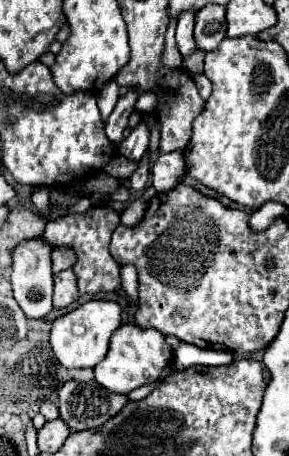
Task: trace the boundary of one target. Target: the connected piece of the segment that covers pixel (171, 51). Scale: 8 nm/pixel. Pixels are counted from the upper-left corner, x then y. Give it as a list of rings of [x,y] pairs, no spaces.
[[[172,19],[172,23],[168,25],[168,31],[166,31],[166,49],[164,49],[164,65],[170,67],[170,69],[180,69],[182,67],[182,55],[176,47],[176,39],[174,39],[174,31],[176,31],[176,21]]]

